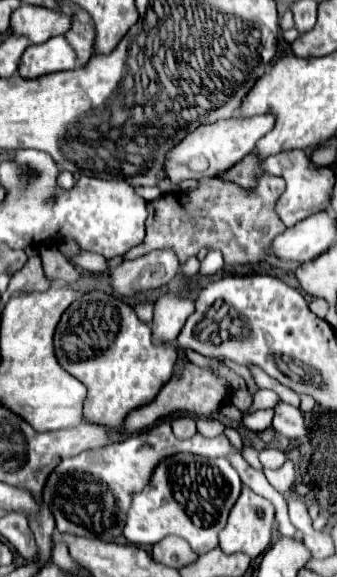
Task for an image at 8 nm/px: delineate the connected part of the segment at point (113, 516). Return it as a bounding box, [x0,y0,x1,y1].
[43,420,295,542]

